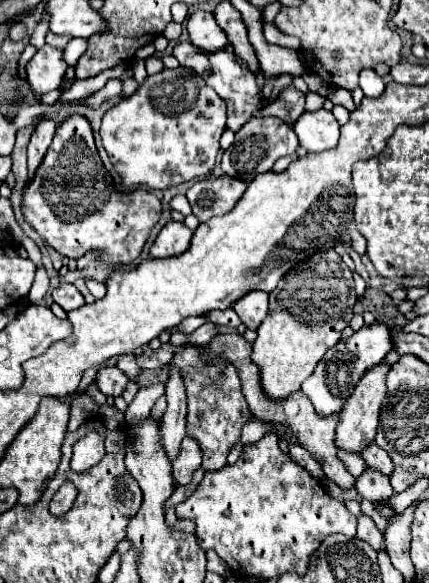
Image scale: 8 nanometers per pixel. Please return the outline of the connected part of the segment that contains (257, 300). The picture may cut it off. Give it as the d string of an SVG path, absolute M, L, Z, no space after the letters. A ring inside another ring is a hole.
M251 291L233 305L247 329L257 329L269 311L269 294L263 291Z

